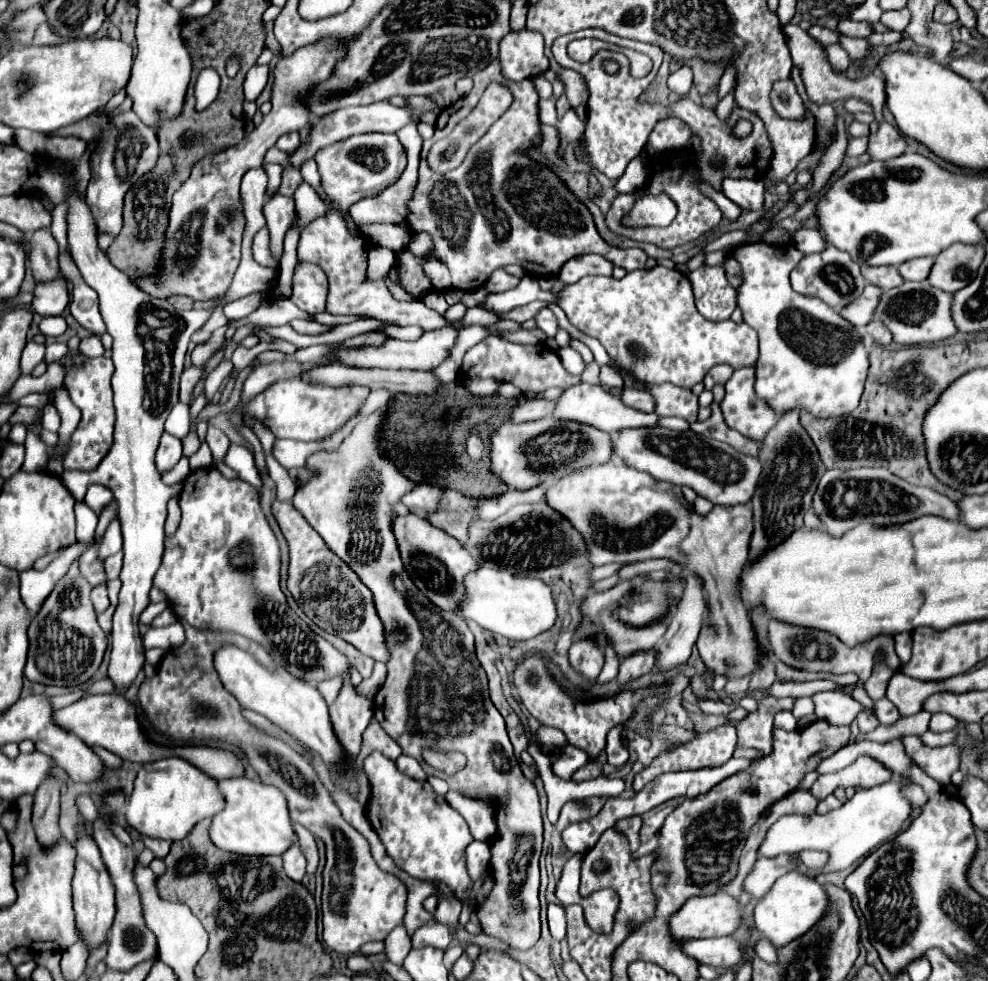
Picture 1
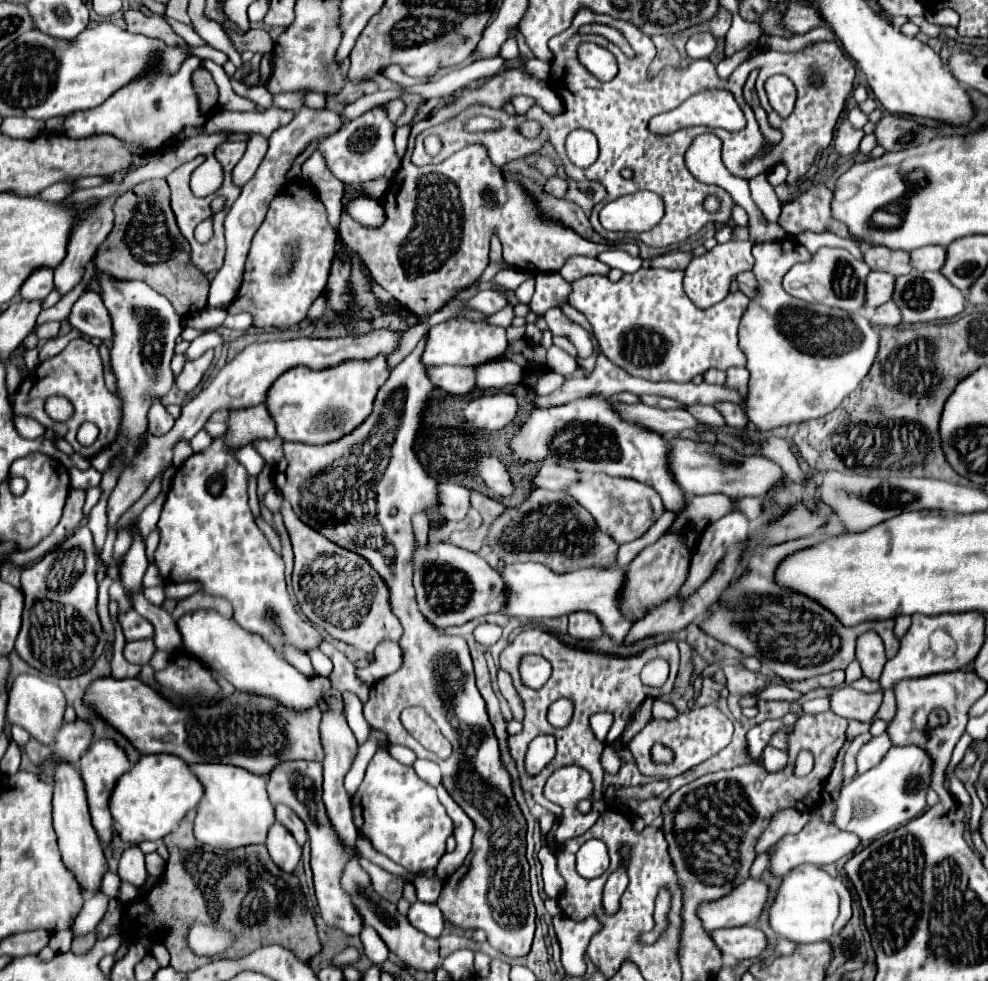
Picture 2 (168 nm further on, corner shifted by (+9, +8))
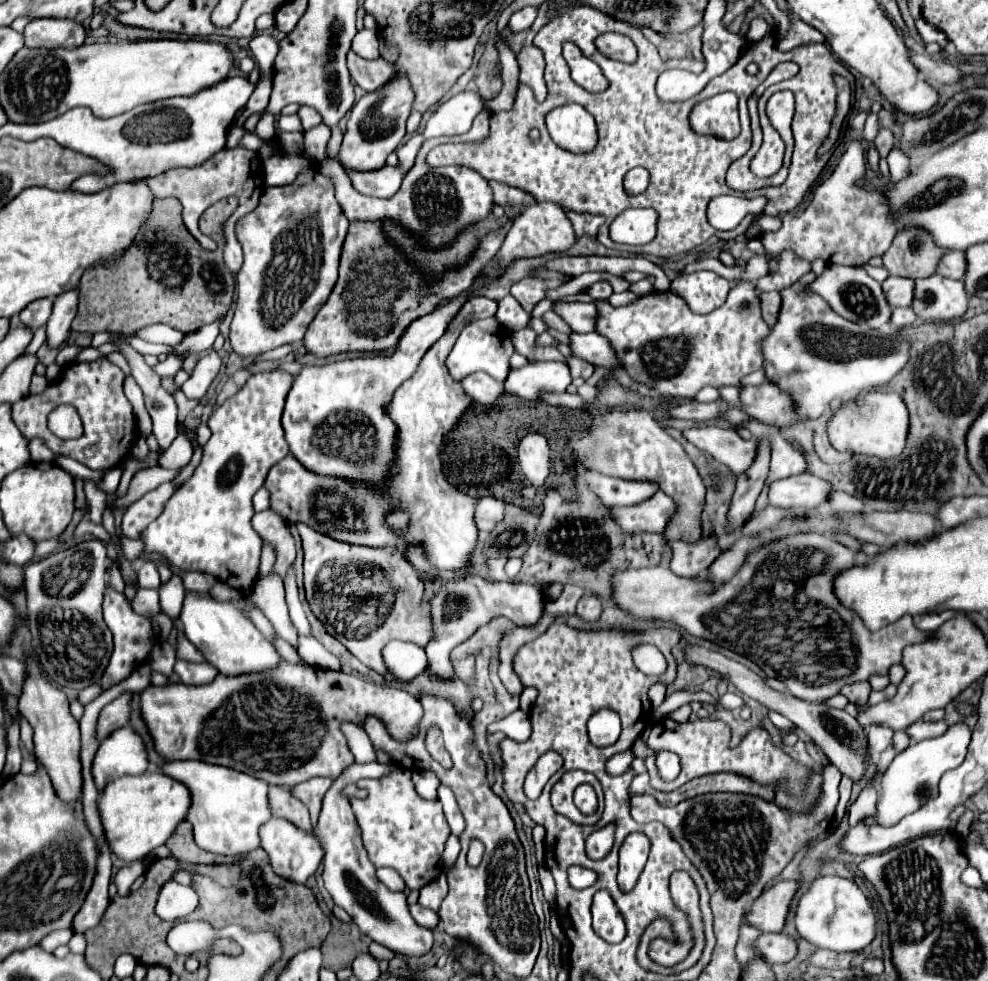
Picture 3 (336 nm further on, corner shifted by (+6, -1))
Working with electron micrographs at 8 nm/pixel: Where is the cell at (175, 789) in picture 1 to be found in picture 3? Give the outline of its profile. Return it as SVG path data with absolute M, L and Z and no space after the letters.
M144 772L134 778L110 782L98 800L108 846L124 862L142 860L152 848L166 844L174 828L186 818L190 802L190 790L164 772Z

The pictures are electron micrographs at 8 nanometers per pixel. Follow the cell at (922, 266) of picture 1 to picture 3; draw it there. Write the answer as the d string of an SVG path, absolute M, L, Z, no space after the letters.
M946 252L936 266L936 274L946 276L946 278L954 278L954 280L962 280L964 270L966 270L964 252Z

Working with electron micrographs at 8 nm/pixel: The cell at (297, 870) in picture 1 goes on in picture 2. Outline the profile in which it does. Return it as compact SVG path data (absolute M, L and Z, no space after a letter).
M275 821L271 825L265 847L267 847L271 859L275 859L275 863L287 873L295 871L295 867L301 859L301 853L303 853L303 849L295 841L295 837L279 821Z

